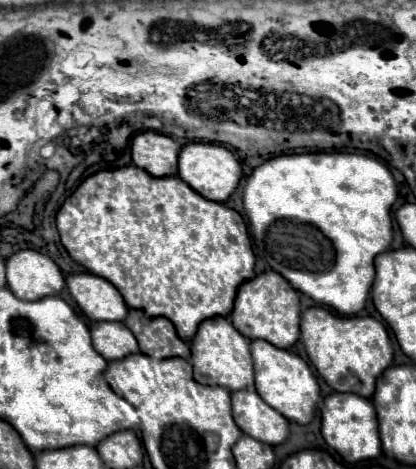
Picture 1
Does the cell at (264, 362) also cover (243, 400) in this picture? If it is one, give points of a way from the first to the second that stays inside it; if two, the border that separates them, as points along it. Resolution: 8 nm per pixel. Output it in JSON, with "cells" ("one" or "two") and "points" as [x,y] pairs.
{"cells":"two","points":[[255,390],[260,393],[268,405],[272,405],[274,409],[277,409],[277,412],[280,412],[287,420],[290,420],[290,423]]}

